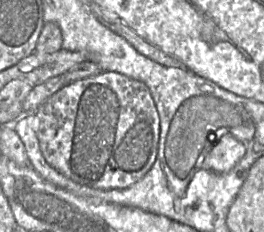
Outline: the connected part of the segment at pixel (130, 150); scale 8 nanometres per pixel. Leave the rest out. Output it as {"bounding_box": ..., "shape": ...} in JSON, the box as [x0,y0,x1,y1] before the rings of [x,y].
{"bounding_box":[35,72,160,190],"shape":[[[101,72],[96,76],[70,83],[46,100],[36,110],[35,114],[39,124],[37,137],[46,162],[79,184],[100,190],[128,188],[139,182],[150,171],[156,161],[160,138],[160,118],[155,101],[149,88],[144,83],[118,72]]]}

